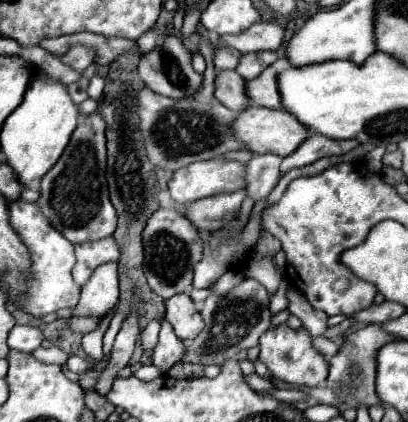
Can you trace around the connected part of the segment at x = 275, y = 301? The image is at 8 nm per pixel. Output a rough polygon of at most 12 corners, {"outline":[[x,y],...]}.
{"outline":[[282,280],[278,292],[270,300],[272,314],[286,310],[286,286]]}

